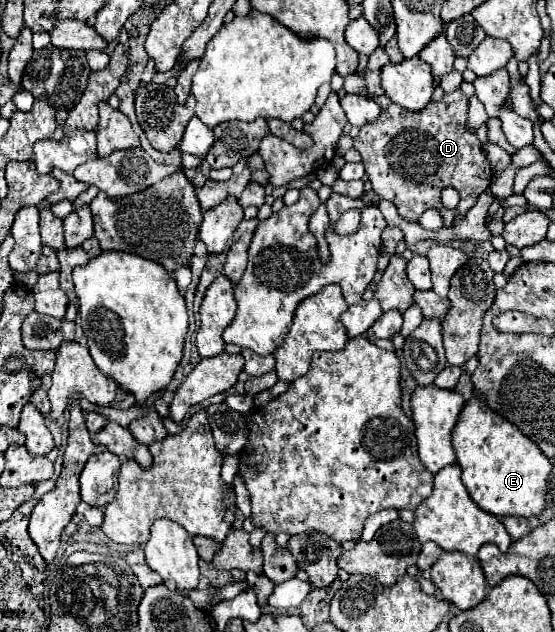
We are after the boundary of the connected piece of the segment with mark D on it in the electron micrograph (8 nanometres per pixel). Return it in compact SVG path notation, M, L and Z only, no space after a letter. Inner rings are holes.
M461 91L447 93L443 95L441 101L431 101L423 111L417 113L403 111L403 107L391 103L387 109L381 111L381 115L373 123L363 125L359 135L353 139L355 149L363 157L365 173L369 175L373 191L379 195L379 199L391 201L403 219L417 221L423 211L437 209L439 215L443 217L445 227L453 227L457 217L465 215L475 205L477 197L491 185L493 169L481 149L479 137L471 129L467 129L467 109L469 109L469 99ZM445 187L453 187L461 195L459 205L451 211L445 209L439 199Z

